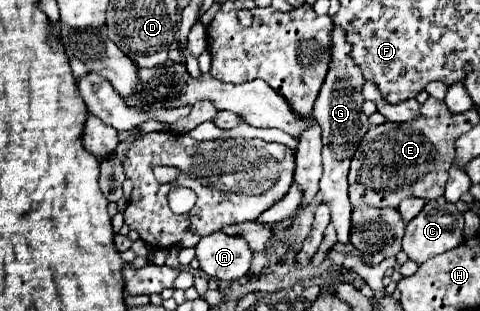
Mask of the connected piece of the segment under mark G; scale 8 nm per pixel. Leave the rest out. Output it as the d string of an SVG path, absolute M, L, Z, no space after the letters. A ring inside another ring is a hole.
M338 25L332 27L332 61L328 67L328 75L324 79L324 85L316 97L314 113L316 121L322 125L322 159L324 159L324 175L320 179L320 195L322 201L332 209L332 225L336 229L340 243L350 243L350 201L348 201L348 167L352 161L352 155L356 153L364 133L368 131L368 117L362 113L362 85L366 83L364 75L360 73L360 67L352 61L352 45L348 45L344 29Z

